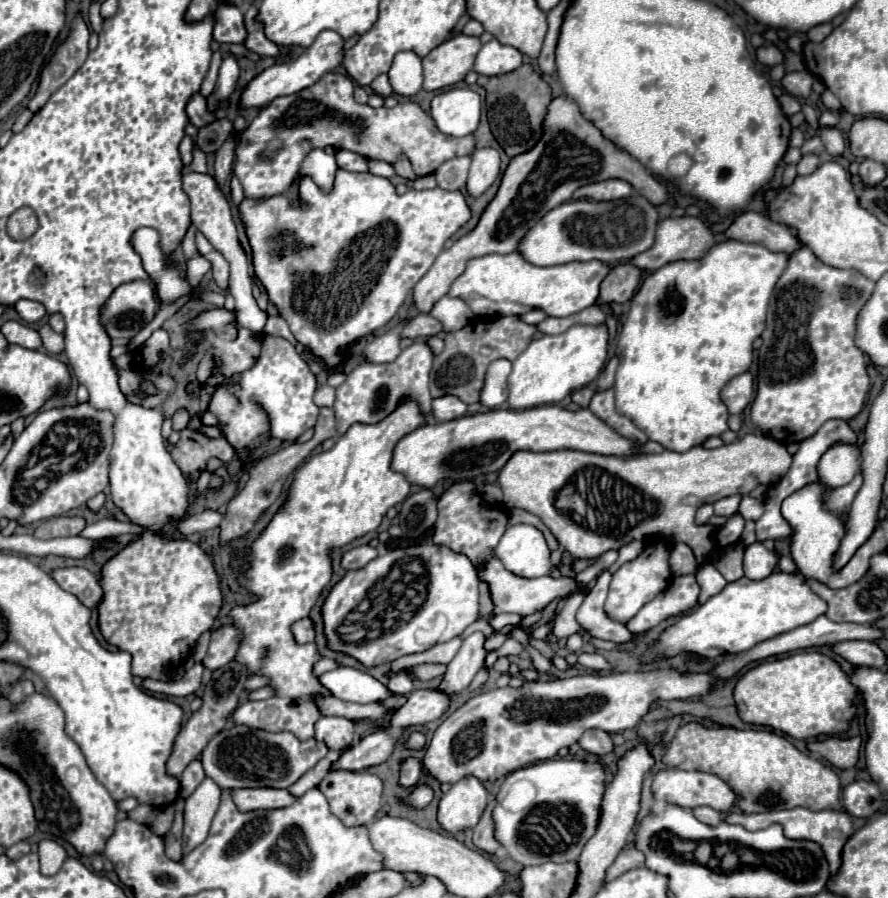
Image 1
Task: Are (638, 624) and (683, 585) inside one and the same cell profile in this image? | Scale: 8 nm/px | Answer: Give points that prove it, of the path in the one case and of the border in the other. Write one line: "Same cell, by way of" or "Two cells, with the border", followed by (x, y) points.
Same cell, by way of (640, 616), (661, 612)

